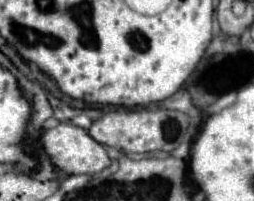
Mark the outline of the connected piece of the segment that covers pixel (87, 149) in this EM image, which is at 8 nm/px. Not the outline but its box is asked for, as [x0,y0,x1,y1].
[41,122,111,174]

